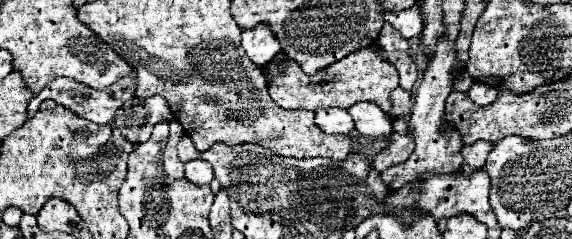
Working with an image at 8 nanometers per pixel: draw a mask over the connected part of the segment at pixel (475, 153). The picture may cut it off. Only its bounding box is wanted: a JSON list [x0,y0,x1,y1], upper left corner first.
[461,140,493,174]

